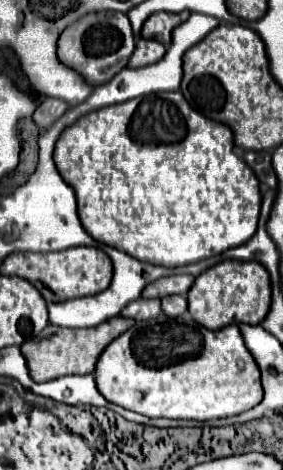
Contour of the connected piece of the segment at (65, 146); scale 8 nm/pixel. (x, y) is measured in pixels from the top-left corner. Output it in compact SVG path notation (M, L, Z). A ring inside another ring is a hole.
M155 93L147 97L135 97L127 103L103 107L97 111L91 111L77 119L73 125L69 125L57 145L55 145L55 165L67 185L73 187L75 197L77 197L77 211L79 219L85 227L85 231L99 243L105 243L109 247L115 247L123 253L131 253L131 257L139 257L139 261L151 261L153 265L165 265L165 267L179 267L187 263L197 263L201 259L207 259L211 255L223 253L235 245L243 245L243 241L249 241L257 229L257 219L259 219L259 207L261 207L261 191L259 191L259 181L255 173L247 167L243 159L239 159L233 153L233 133L227 125L211 121L203 117L201 113L193 111L185 97L181 93Z

